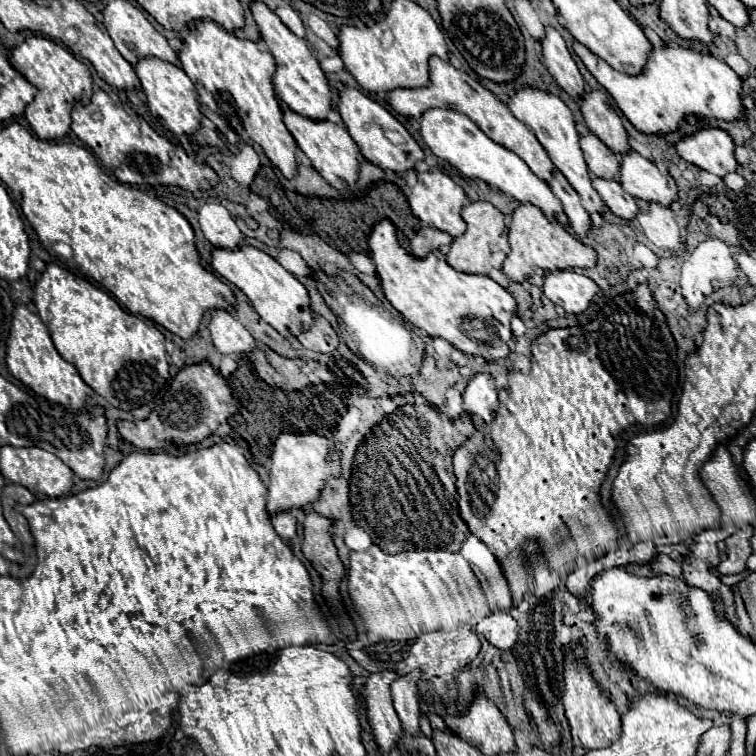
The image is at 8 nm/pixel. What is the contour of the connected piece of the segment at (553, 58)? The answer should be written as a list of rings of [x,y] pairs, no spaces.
[[[545,27],[545,39],[543,45],[543,59],[549,69],[549,73],[555,77],[555,81],[571,95],[571,97],[583,97],[585,95],[585,79],[577,69],[577,63],[573,61],[563,37],[553,29]]]

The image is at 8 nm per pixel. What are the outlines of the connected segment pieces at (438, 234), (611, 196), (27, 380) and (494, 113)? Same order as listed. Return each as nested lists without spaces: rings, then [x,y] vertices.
[[[421,227],[419,231],[417,231],[417,235],[411,239],[411,245],[409,245],[409,253],[413,255],[413,257],[419,257],[419,259],[423,259],[423,257],[427,257],[427,253],[431,253],[433,249],[447,249],[449,245],[451,245],[451,241],[453,241],[453,237],[451,235],[447,235],[447,233],[443,233],[443,231],[433,231],[431,227]]]
[[[593,179],[593,187],[601,195],[605,205],[611,209],[611,213],[615,213],[617,217],[621,217],[625,221],[633,221],[637,217],[639,207],[637,207],[635,199],[627,197],[627,193],[623,193],[623,187],[617,181]]]
[[[25,305],[15,307],[13,327],[11,327],[11,335],[7,339],[5,361],[15,379],[19,379],[23,385],[33,389],[37,395],[45,397],[47,401],[63,405],[71,411],[85,407],[91,389],[85,385],[85,381],[81,379],[77,369],[57,353],[57,349],[49,337],[47,325],[35,313],[31,313]]]
[[[431,57],[429,61],[431,67],[431,85],[429,87],[419,87],[419,89],[395,89],[389,93],[389,103],[391,107],[403,115],[403,117],[413,117],[419,119],[427,109],[433,107],[449,107],[453,111],[465,113],[489,139],[493,139],[495,143],[511,149],[513,153],[517,153],[527,165],[529,169],[543,179],[545,183],[551,181],[551,173],[555,171],[553,161],[549,159],[547,151],[543,149],[543,145],[537,141],[537,137],[527,129],[525,123],[521,123],[519,119],[515,119],[509,111],[509,107],[505,103],[501,103],[489,89],[485,89],[475,77],[455,69],[451,63],[441,61],[439,57]]]

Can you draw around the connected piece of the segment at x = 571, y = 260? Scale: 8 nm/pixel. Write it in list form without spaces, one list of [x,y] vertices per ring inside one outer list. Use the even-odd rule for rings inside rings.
[[[521,203],[515,209],[515,213],[511,215],[509,245],[511,245],[511,255],[505,259],[501,271],[513,283],[527,281],[529,277],[533,277],[533,269],[537,269],[537,267],[543,271],[559,271],[559,269],[573,269],[573,267],[591,269],[597,263],[595,249],[587,247],[583,241],[569,235],[557,221],[547,219],[531,203]]]

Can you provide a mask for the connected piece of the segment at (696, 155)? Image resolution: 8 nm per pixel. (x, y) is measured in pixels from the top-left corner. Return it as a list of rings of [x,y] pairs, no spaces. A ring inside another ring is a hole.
[[[701,129],[681,139],[675,147],[685,161],[713,175],[725,177],[727,173],[737,171],[737,161],[733,155],[735,143],[723,129]]]

